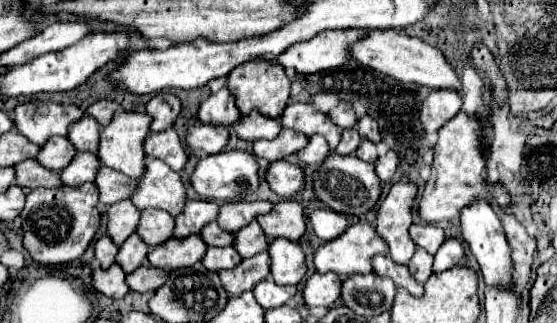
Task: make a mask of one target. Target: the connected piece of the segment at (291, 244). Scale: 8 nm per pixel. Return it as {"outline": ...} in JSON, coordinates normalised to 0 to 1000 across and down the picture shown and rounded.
{"outline":[[[494,740],[483,759],[487,789],[487,858],[497,882],[533,882],[548,845],[548,783],[530,746]]]}

